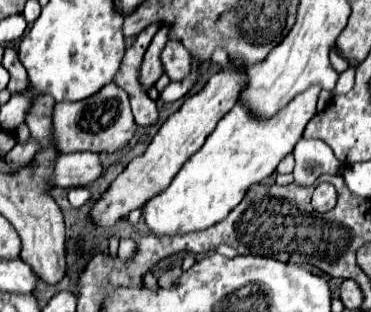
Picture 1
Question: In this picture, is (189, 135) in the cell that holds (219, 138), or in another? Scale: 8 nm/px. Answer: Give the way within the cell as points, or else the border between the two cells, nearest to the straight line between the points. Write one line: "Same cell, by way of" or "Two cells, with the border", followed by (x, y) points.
Two cells, with the border (169, 186), (174, 177), (180, 172), (182, 165), (202, 147), (206, 137), (212, 133), (218, 121), (237, 104)

